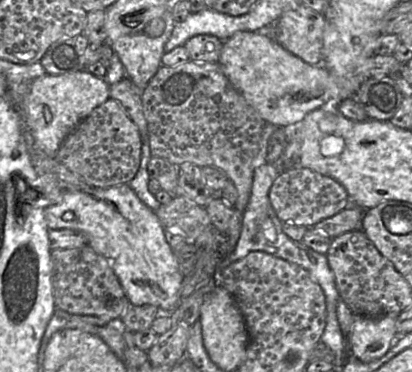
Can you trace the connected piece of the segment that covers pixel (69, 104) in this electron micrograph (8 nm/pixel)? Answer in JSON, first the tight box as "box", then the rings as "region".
{"box":[24,69,109,156],"region":[[[85,69],[64,75],[45,74],[33,80],[24,98],[24,119],[36,147],[47,156],[55,156],[65,138],[96,107],[109,98],[109,84]]]}

